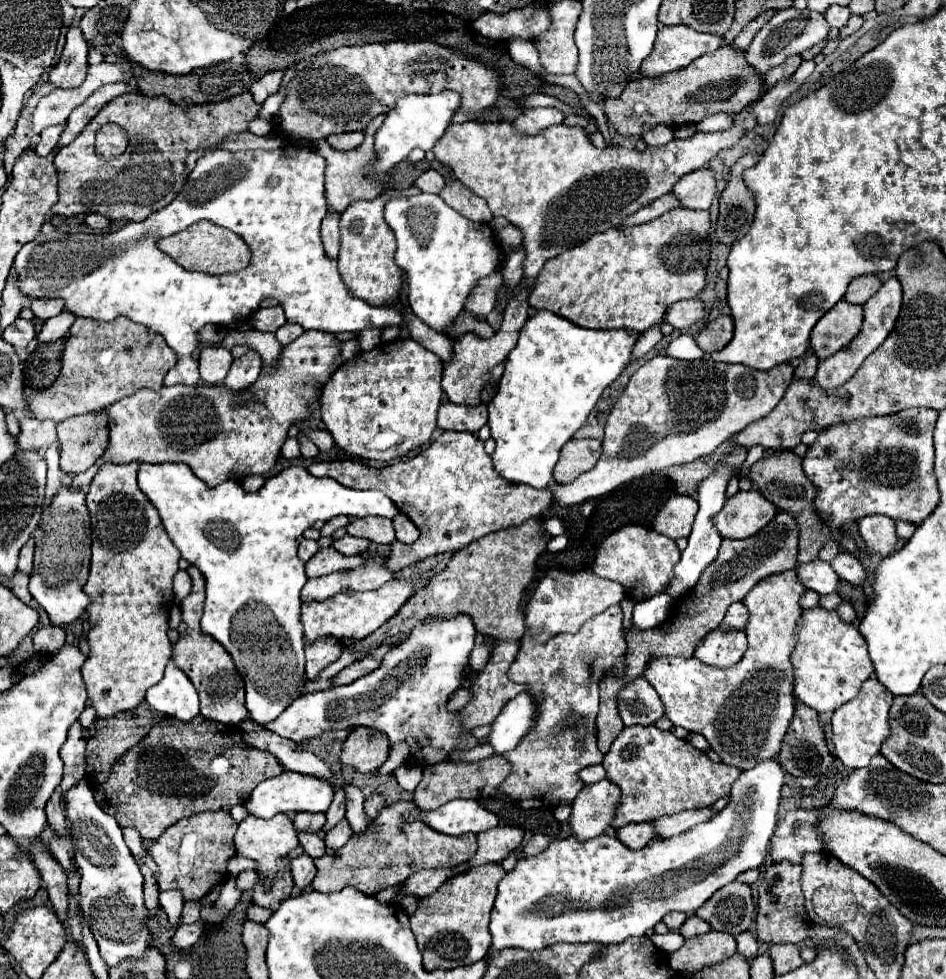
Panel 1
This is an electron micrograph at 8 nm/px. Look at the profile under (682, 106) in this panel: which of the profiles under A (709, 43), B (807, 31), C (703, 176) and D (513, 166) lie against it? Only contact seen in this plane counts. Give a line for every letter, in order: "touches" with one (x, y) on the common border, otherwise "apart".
A: touches (681, 67)
B: touches (751, 66)
C: apart
D: touches (743, 107)

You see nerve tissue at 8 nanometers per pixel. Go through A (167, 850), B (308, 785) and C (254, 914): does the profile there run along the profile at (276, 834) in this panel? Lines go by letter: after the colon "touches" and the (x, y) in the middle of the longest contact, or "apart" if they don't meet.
A: touches (233, 839)
B: touches (265, 817)
C: touches (262, 906)

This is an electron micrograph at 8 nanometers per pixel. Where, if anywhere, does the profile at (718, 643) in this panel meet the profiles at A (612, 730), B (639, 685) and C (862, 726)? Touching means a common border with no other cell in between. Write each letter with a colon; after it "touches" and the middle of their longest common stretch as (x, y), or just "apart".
A: touches (702, 639)
B: apart
C: apart

